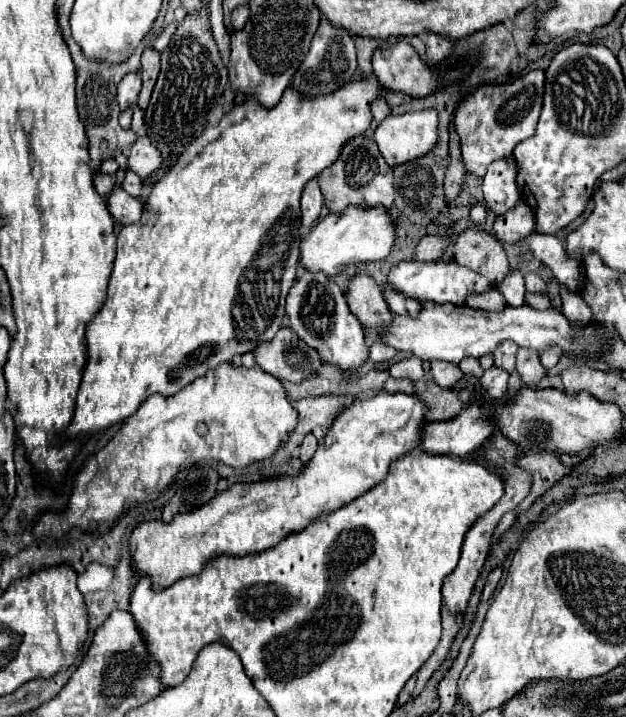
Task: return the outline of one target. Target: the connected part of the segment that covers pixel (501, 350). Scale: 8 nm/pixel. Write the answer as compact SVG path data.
M508 340L502 342L494 350L494 366L512 374L516 370L516 366L514 366L516 364L516 352L518 352L518 346L514 342L508 342Z

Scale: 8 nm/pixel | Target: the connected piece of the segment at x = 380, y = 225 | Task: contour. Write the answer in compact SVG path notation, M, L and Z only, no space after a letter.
M346 208L340 214L330 212L300 238L300 264L308 272L324 272L336 276L350 264L366 260L382 260L388 256L394 242L394 220L386 208Z

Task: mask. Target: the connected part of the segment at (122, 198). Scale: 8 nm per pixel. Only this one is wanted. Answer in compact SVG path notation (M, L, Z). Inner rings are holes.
M114 186L110 196L106 198L110 216L120 224L134 224L142 216L142 202L134 196L128 196L120 186Z

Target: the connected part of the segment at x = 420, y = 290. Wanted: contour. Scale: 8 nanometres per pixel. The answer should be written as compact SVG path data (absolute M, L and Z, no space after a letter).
M416 260L400 262L398 266L394 266L390 270L386 284L410 298L416 298L416 300L432 300L438 304L450 302L456 306L464 306L466 298L470 294L482 294L482 292L490 290L488 278L470 270L468 266L456 264L454 260L448 260L448 262L416 262Z

